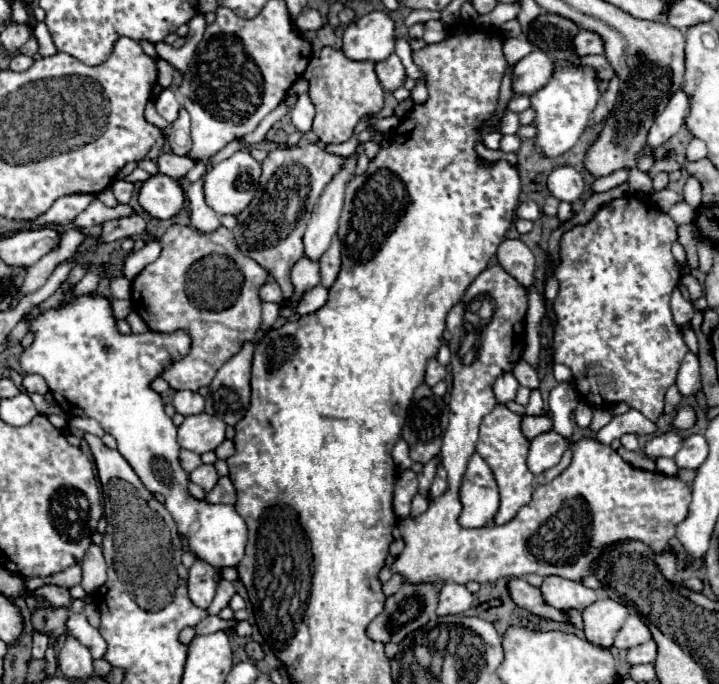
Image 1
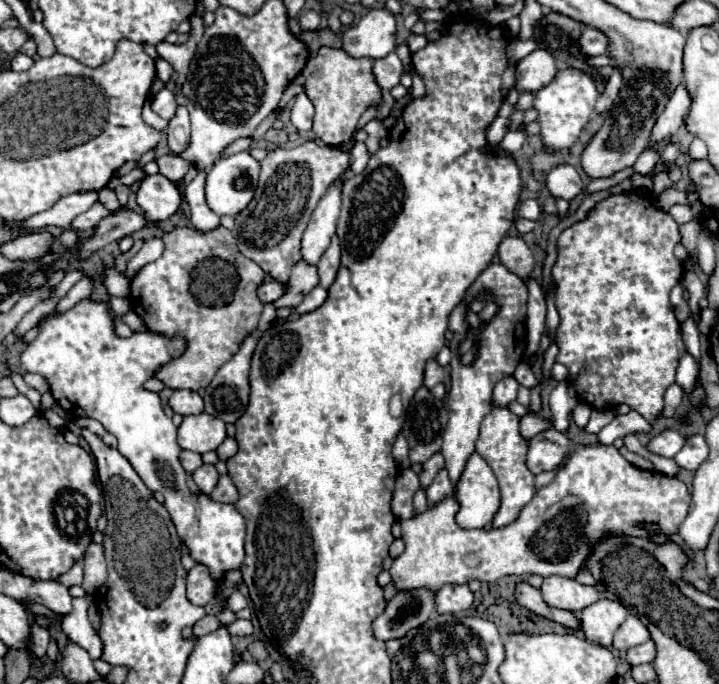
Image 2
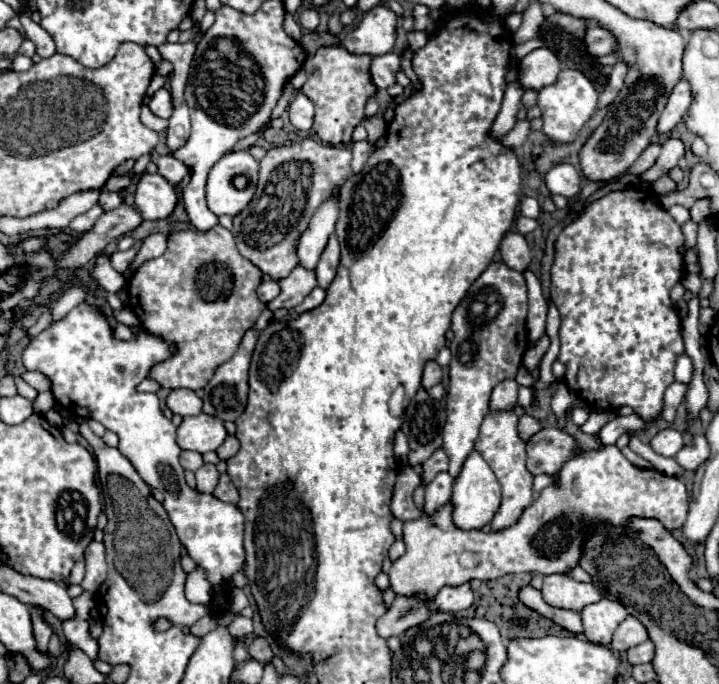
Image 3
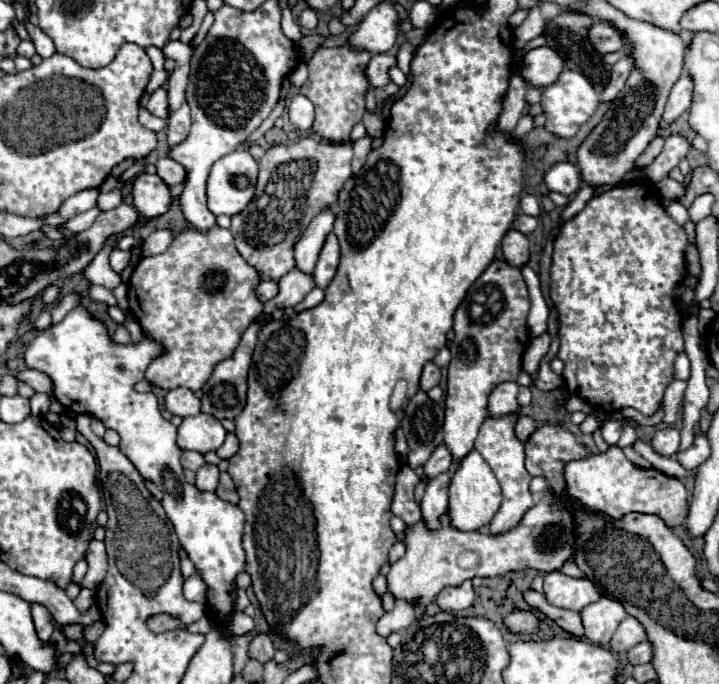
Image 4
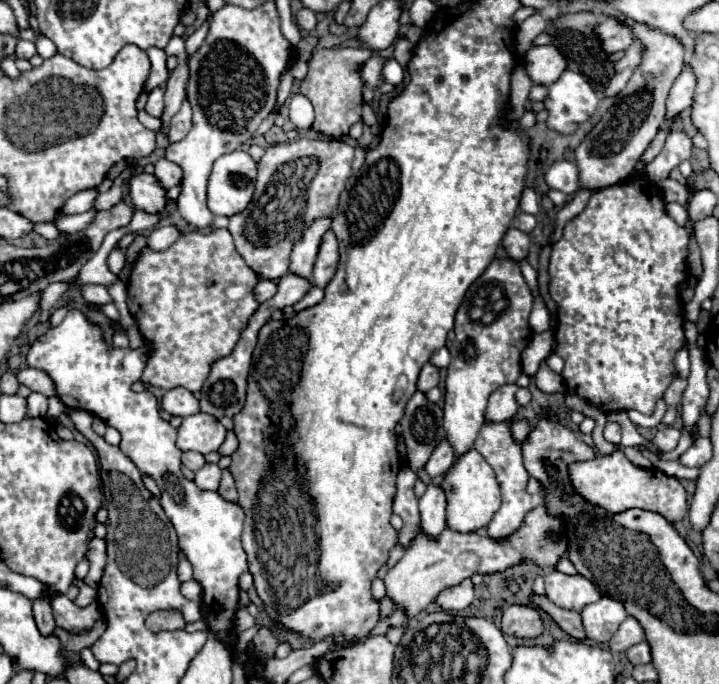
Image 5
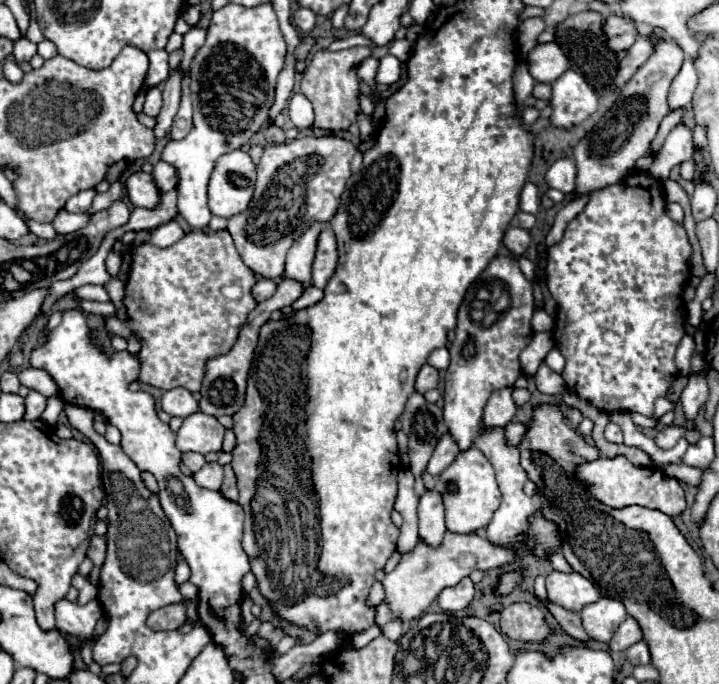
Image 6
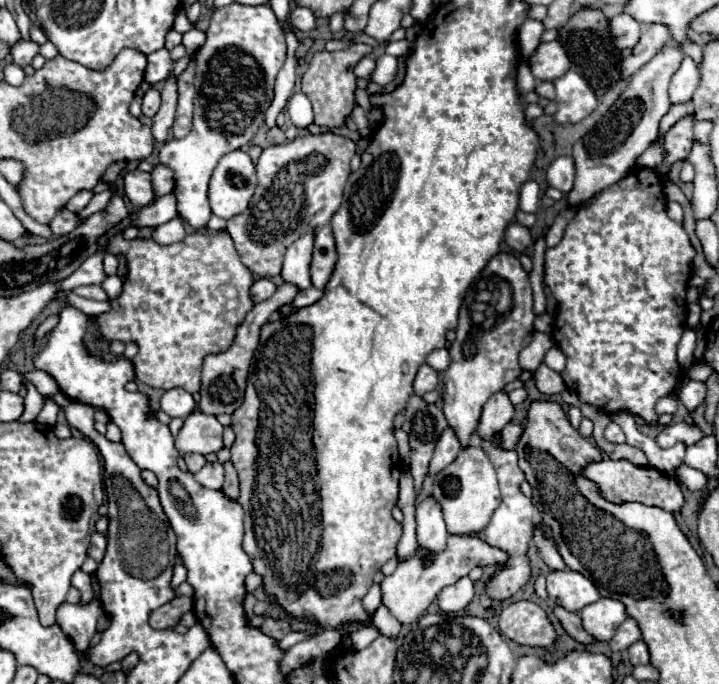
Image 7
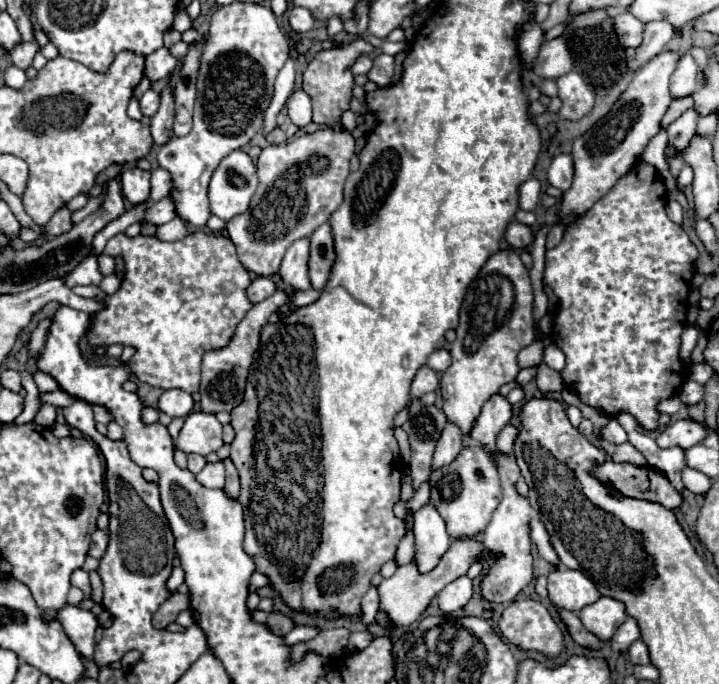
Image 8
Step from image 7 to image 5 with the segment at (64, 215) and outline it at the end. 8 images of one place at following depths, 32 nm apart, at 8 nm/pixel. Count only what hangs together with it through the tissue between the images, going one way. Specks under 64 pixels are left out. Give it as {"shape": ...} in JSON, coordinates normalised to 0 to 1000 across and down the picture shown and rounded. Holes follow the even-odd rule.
{"shape":[[[122,307],[114,313],[103,313],[103,316],[83,316],[78,322],[78,333],[83,339],[111,339],[117,333],[122,333],[122,327],[131,322],[134,307]]]}

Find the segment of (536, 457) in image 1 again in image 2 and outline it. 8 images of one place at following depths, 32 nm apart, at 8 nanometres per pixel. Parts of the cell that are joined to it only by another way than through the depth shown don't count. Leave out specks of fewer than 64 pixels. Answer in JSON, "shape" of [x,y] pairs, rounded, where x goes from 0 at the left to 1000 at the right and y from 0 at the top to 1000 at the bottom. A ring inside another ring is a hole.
{"shape":[[[771,626],[745,635],[734,652],[734,687],[740,693],[751,693],[776,684],[776,678],[784,673],[793,655],[793,640]]]}

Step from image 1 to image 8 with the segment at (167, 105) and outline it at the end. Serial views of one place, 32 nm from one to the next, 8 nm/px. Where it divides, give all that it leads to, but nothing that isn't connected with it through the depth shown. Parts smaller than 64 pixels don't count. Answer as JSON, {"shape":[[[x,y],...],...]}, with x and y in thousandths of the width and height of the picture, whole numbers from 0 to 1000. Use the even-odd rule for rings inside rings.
{"shape":[[[209,129],[209,132],[195,143],[195,161],[197,161],[200,170],[214,170],[217,161],[220,161],[220,155],[223,155],[223,140],[220,140],[220,135],[214,135],[214,132]]]}

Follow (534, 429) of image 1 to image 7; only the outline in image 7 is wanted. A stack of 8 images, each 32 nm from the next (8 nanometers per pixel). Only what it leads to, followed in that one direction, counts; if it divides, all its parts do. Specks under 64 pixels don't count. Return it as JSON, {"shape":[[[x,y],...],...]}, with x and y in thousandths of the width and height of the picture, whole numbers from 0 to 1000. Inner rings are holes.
{"shape":[[[704,620],[701,623],[701,629],[698,629],[698,652],[704,655],[704,658],[712,658],[715,652],[718,652],[718,643],[723,640],[723,632],[726,632],[729,626],[723,623],[723,620]]]}

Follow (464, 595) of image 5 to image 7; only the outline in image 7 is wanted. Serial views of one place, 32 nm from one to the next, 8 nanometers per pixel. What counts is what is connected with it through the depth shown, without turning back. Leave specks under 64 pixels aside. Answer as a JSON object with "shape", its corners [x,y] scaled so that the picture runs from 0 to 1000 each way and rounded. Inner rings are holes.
{"shape":[[[648,842],[648,845],[640,845],[634,854],[620,857],[620,860],[609,868],[609,883],[612,883],[612,892],[615,892],[615,895],[629,898],[629,895],[645,892],[645,889],[654,883],[656,874],[659,874],[659,854],[656,854],[656,848]]]}

